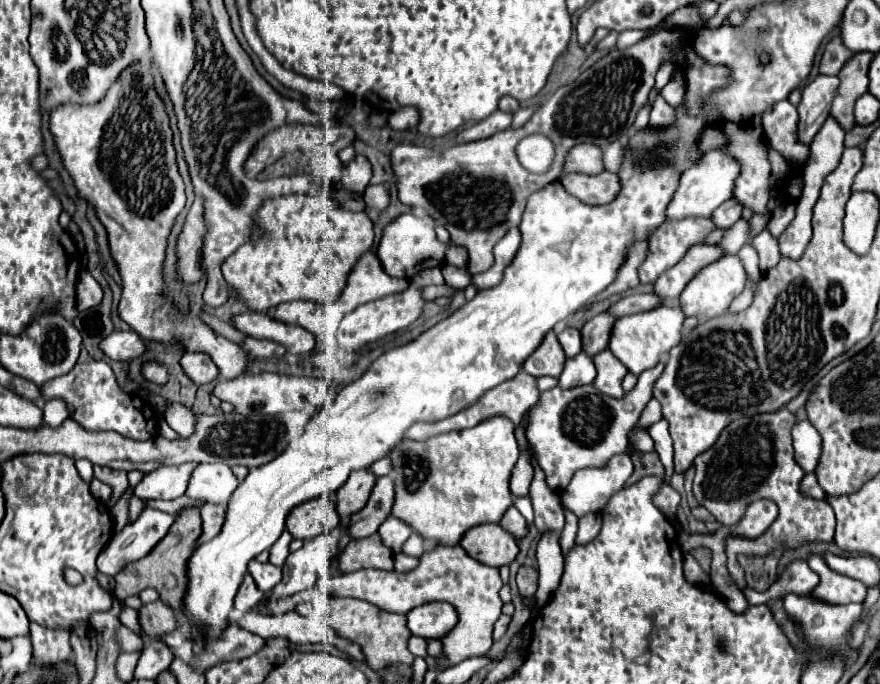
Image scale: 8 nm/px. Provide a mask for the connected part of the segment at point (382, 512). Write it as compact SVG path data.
M381 476L371 492L369 502L359 512L351 514L349 532L351 538L361 538L377 532L377 528L391 514L391 506L395 502L395 484L391 476Z

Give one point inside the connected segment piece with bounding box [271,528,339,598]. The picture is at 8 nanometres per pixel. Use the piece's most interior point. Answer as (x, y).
(300, 571)

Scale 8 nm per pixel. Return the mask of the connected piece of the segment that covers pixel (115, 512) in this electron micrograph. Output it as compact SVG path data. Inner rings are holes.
M127 488L127 492L121 496L121 500L118 500L117 504L111 508L114 533L120 532L128 523L129 492L133 492L133 490Z

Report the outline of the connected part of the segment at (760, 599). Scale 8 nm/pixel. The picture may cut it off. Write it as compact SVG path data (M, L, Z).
M797 560L797 562L787 566L783 576L769 590L757 592L747 586L743 593L749 605L760 605L767 604L770 600L777 598L777 596L785 596L785 594L789 593L797 595L808 594L812 592L818 583L818 574L807 566L807 562Z

